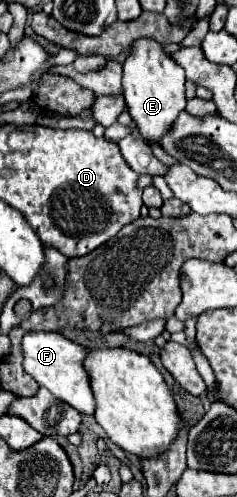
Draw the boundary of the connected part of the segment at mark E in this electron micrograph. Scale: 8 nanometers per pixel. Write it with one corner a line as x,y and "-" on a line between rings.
138,39
130,49
130,55
124,63
122,75
122,97
126,109
146,143
160,145
160,139
170,133
172,123
184,111
186,97
184,97
184,69
170,59
168,53
162,51
162,45
152,39

